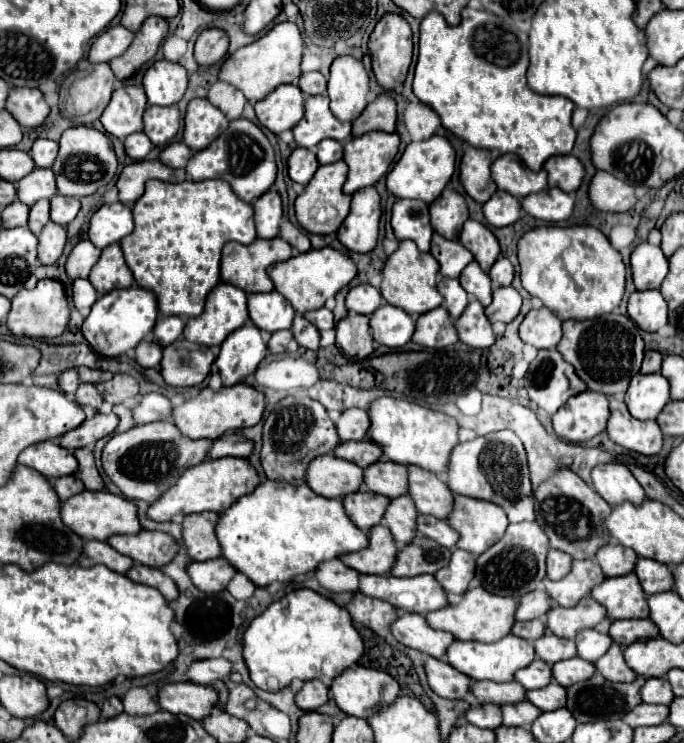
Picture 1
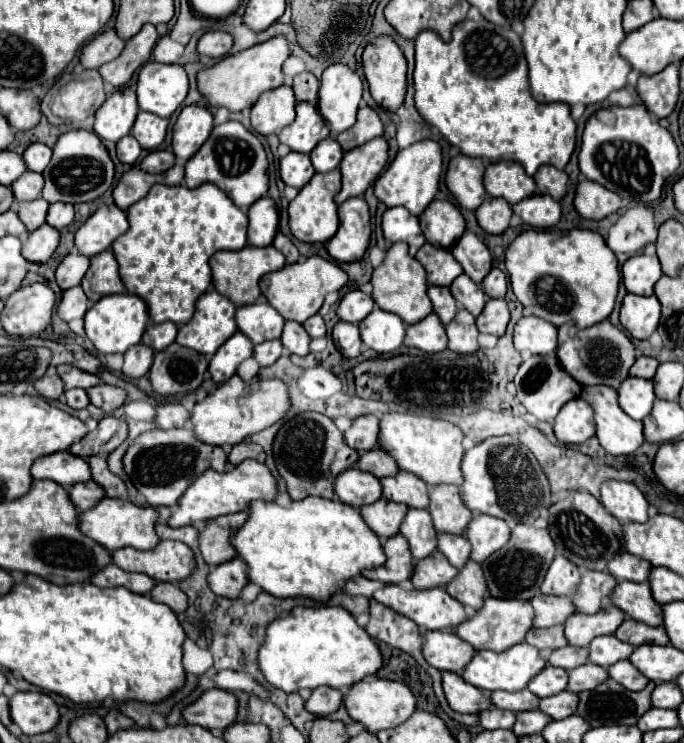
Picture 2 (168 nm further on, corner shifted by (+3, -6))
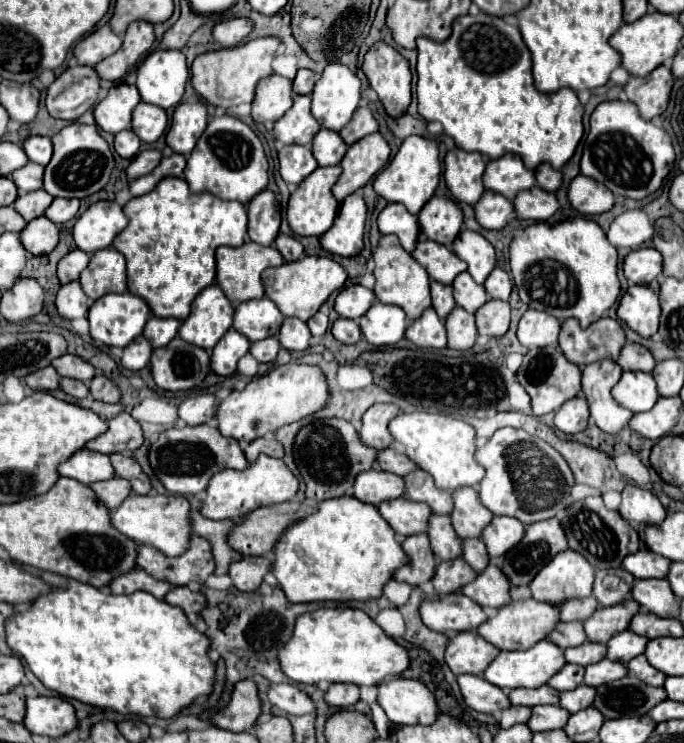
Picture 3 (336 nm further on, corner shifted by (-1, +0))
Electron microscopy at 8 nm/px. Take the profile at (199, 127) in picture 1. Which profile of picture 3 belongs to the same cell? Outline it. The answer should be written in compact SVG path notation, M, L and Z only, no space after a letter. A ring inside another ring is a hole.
M201 102L195 104L179 104L173 112L173 120L171 120L171 128L165 136L167 146L173 152L179 152L183 156L187 156L193 148L197 138L203 134L207 126L207 108Z

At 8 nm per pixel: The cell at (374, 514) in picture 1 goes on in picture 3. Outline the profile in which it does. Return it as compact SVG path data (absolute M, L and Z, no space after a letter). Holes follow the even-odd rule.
M407 498L381 502L379 512L387 520L387 524L395 530L395 534L403 538L425 532L429 514L433 514L431 508L425 506L423 502L413 502Z

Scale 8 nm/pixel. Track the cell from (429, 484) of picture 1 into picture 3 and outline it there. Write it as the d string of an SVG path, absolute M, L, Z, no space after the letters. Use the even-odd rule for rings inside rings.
M459 488L453 494L455 508L451 512L451 522L455 532L465 538L481 538L485 526L493 520L493 514L481 504L477 490Z

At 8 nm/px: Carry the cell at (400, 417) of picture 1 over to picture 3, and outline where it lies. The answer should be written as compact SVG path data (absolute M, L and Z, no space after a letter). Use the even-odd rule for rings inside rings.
M411 412L399 414L391 420L389 432L405 448L405 454L435 480L435 486L441 490L459 490L461 486L477 486L485 476L485 468L475 460L475 430L447 414L431 412Z

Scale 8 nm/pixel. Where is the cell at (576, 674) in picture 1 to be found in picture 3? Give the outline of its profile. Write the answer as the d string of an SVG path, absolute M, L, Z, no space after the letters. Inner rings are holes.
M601 660L595 664L589 664L585 668L585 684L587 686L601 686L605 682L615 682L617 678L623 678L627 674L627 666L613 660Z

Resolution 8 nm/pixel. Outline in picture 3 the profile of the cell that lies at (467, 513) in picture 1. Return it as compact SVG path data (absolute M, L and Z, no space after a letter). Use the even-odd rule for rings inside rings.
M495 516L483 532L489 556L503 556L525 536L525 526L511 516Z

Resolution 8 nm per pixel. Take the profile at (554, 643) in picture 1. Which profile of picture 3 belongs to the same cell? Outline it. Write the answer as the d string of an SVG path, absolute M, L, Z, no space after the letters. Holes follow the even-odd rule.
M583 642L581 646L567 648L565 658L571 664L579 666L589 666L593 662L599 662L605 658L605 644L595 644L595 642Z

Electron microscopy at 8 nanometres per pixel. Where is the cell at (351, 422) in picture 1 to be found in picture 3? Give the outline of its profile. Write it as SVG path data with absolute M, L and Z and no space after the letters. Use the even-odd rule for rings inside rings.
M373 404L365 416L359 436L363 444L369 444L375 450L385 450L393 444L393 436L389 434L389 422L399 414L399 406L395 404Z

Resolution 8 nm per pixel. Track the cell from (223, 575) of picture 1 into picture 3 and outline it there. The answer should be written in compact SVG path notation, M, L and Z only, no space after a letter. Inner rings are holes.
M245 556L239 562L233 562L229 568L229 576L233 578L235 588L241 592L253 592L261 586L263 576L271 570L271 560L263 556Z

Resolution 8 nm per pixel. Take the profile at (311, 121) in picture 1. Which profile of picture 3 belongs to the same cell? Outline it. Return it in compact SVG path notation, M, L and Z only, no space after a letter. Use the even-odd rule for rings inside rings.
M293 94L293 106L275 122L273 136L283 144L311 146L313 136L321 130L319 122L309 114L311 98Z

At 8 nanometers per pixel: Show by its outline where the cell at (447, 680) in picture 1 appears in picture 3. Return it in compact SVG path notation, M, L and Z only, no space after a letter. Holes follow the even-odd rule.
M459 676L457 682L463 692L465 704L477 712L497 716L501 710L511 706L507 692L497 688L495 684L487 682L481 676Z

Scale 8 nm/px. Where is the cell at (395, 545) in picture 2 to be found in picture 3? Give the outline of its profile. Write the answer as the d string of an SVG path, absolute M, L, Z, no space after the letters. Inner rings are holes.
M427 534L409 536L403 542L403 550L407 552L411 562L401 566L393 578L397 582L405 582L411 586L419 586L423 582L429 582L433 578L433 570L435 570L435 554L431 552L429 536Z

